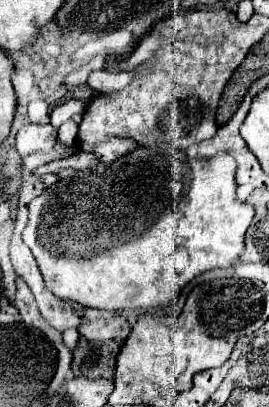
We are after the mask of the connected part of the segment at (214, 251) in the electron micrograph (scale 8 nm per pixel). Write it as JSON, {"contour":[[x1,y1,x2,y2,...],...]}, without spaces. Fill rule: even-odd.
{"contour":[[161,146,161,148,137,148,131,154,105,164,99,162,95,168,77,172,73,178,59,180,57,184,49,186,39,198,35,198,29,204,29,224,23,230,23,242,31,248,37,266,41,270,41,276,45,280,45,286,61,300,77,302,87,308,101,308,101,310,129,310,129,308,161,308,169,306,183,286,191,282,195,276,213,270,213,268,229,268,245,248,245,232,253,220,253,208,249,204,241,204,235,200,235,160,229,154,217,154,211,160,187,160,185,152]]}

